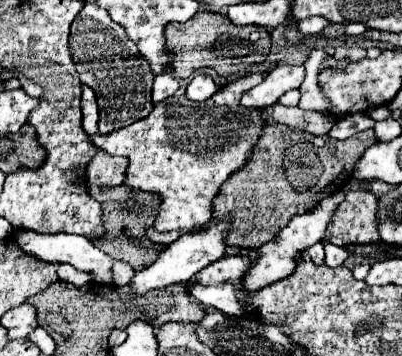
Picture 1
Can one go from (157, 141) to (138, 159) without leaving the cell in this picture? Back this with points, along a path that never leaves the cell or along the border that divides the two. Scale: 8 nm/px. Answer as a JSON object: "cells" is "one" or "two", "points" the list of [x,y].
{"cells":"one","points":[[148,152]]}

